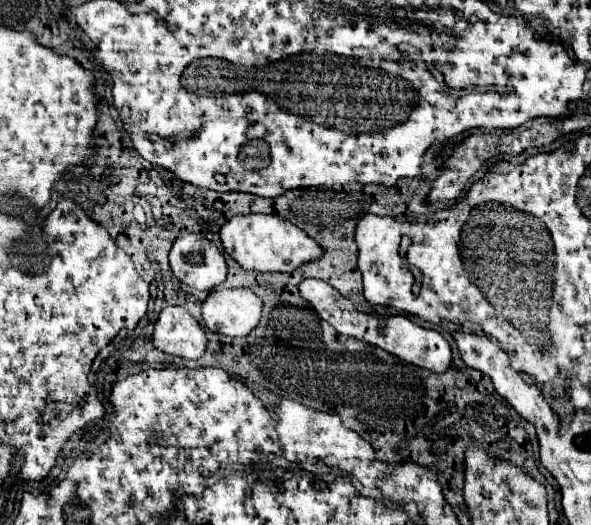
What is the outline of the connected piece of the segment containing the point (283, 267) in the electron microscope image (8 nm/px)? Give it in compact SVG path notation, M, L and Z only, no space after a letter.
M236 215L220 229L224 251L246 271L292 273L300 265L320 259L322 247L302 229L276 215Z

